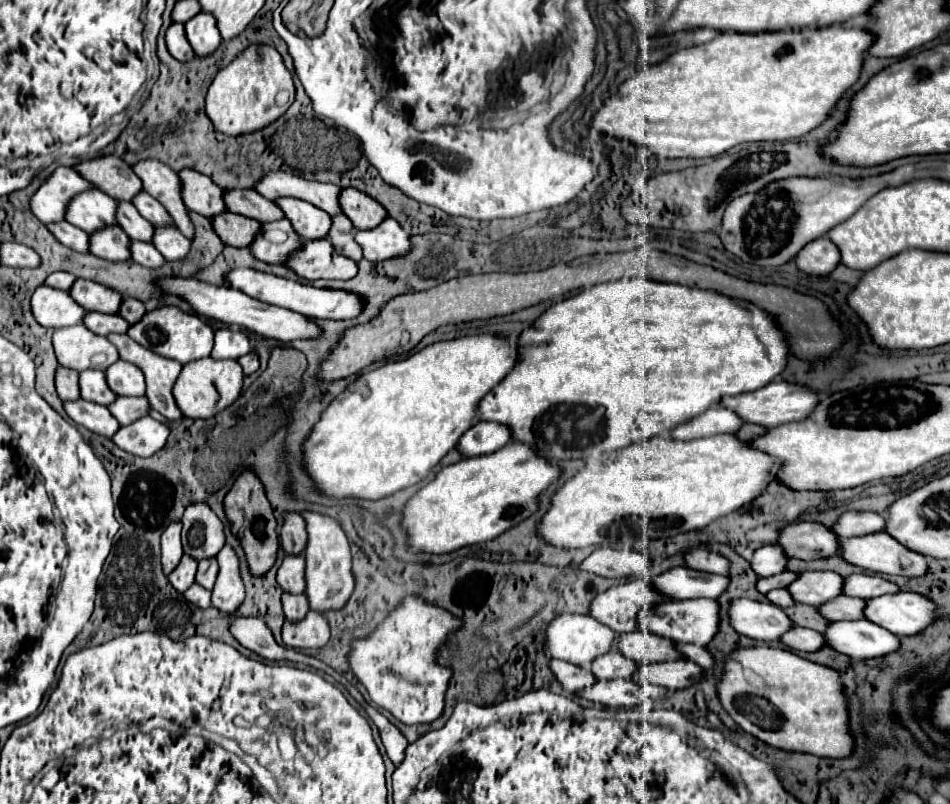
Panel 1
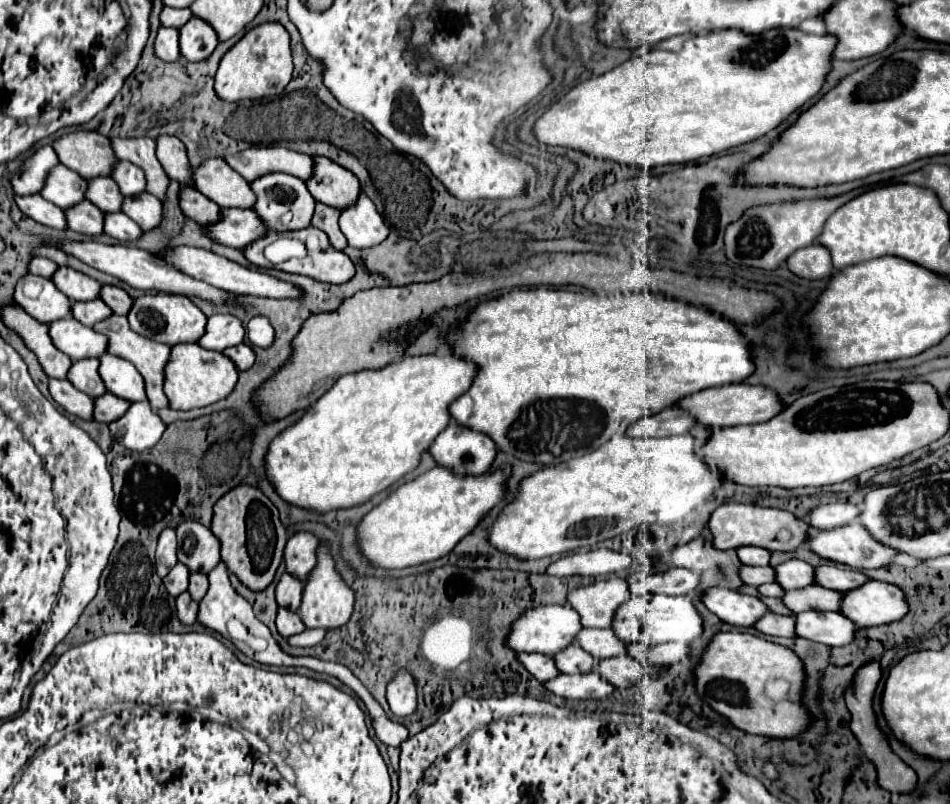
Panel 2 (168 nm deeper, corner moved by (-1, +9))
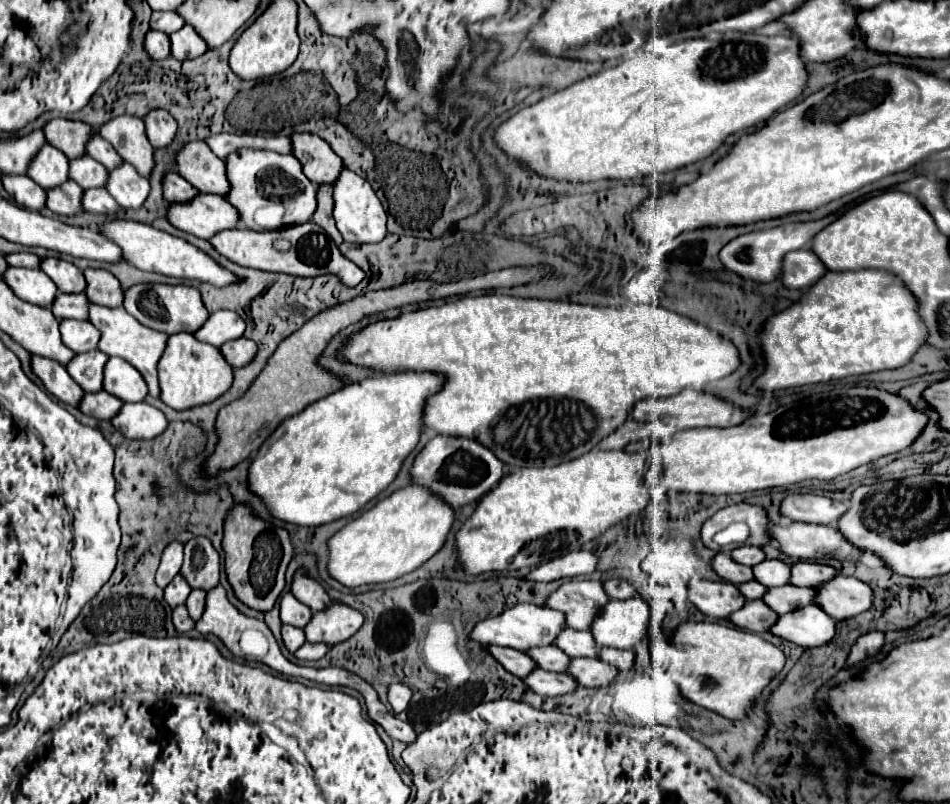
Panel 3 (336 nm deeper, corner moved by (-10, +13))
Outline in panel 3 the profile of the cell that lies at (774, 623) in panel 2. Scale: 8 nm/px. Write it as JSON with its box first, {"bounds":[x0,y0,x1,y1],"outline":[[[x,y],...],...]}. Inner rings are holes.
{"bounds":[729,599,779,633],"outline":[[[759,599],[759,601],[747,601],[743,609],[739,609],[729,617],[729,621],[741,629],[763,633],[763,631],[771,631],[771,627],[777,623],[777,617],[779,615],[773,613],[773,609],[769,609],[769,605],[765,605]]]}

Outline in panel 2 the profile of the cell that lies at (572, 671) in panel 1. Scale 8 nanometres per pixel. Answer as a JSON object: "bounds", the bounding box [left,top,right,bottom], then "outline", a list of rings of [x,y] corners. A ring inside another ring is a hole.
{"bounds":[516,653,560,683],"outline":[[[518,653],[516,659],[526,667],[526,671],[532,677],[536,677],[542,683],[548,681],[548,679],[552,679],[552,677],[556,677],[556,675],[560,675],[558,669],[556,669],[556,665],[554,665],[554,661],[548,655],[540,655],[540,653]]]}

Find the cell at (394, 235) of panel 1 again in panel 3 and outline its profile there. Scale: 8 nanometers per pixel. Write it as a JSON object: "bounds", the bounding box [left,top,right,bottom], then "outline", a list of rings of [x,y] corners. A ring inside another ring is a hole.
{"bounds":[333,169,387,243],"outline":[[[349,169],[341,171],[339,181],[333,185],[333,199],[335,199],[335,209],[333,217],[337,221],[337,229],[341,231],[343,239],[349,243],[377,243],[387,235],[387,213],[377,199],[373,187],[369,181],[359,177],[357,173],[351,173]]]}

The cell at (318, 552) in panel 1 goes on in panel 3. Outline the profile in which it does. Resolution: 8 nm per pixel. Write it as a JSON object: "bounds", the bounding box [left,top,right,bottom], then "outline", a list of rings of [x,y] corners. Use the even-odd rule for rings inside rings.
{"bounds":[305,601,361,645],"outline":[[[333,601],[325,613],[313,613],[311,621],[305,625],[305,637],[309,643],[323,641],[327,645],[335,645],[357,633],[361,625],[361,611],[341,601]]]}

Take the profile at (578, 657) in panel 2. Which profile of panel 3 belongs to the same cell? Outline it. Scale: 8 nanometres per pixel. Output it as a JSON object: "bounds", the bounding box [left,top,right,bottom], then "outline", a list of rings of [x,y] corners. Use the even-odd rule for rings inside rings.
{"bounds":[527,645,571,671],"outline":[[[557,645],[531,649],[531,651],[527,651],[527,655],[531,655],[535,659],[535,663],[541,663],[541,669],[547,669],[547,671],[565,671],[571,661],[571,657]]]}

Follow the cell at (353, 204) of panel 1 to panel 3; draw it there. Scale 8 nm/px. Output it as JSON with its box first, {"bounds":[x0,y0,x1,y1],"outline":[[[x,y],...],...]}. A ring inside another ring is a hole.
{"bounds":[291,133,343,185],"outline":[[[297,133],[291,135],[291,141],[293,155],[301,161],[307,179],[311,179],[315,185],[333,185],[333,181],[337,181],[337,173],[341,173],[343,161],[321,137]]]}

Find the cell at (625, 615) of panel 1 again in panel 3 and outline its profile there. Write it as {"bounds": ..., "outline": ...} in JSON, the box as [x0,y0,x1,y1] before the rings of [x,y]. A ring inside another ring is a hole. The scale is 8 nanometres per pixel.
{"bounds":[547,581,611,629],"outline":[[[569,581],[549,595],[547,607],[567,615],[567,627],[589,629],[593,617],[601,613],[611,597],[605,593],[603,581]]]}

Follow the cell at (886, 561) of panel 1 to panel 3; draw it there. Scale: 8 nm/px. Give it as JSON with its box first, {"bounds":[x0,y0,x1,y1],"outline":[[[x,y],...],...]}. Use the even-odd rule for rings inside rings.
{"bounds":[773,523,863,559],"outline":[[[793,523],[789,527],[773,527],[773,539],[779,543],[779,549],[789,557],[797,559],[855,559],[863,555],[863,549],[849,545],[841,537],[839,529],[831,525],[809,525]]]}

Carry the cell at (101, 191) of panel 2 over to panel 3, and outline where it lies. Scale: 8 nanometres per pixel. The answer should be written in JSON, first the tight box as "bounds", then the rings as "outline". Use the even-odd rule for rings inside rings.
{"bounds":[69,155,109,189],"outline":[[[85,155],[71,161],[69,177],[77,181],[83,189],[97,189],[97,187],[105,187],[105,181],[109,179],[109,171],[99,161],[93,161],[93,157]]]}

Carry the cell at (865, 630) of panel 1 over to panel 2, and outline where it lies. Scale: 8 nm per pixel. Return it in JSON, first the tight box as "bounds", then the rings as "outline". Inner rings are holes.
{"bounds":[794,611,854,647],"outline":[[[806,611],[794,617],[796,637],[822,643],[826,647],[840,647],[852,641],[854,625],[844,615],[833,611]]]}

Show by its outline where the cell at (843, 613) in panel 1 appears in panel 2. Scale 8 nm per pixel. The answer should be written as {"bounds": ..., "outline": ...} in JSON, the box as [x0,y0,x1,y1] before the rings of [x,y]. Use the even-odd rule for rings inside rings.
{"bounds":[782,585,840,615],"outline":[[[808,585],[796,591],[784,591],[782,603],[796,615],[802,611],[838,611],[840,595],[830,589],[820,589],[818,585]]]}

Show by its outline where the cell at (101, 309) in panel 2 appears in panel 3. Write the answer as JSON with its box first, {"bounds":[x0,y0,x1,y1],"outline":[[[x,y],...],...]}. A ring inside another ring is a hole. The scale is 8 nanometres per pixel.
{"bounds":[51,293,89,319],"outline":[[[59,293],[51,311],[55,317],[61,317],[61,319],[89,319],[89,297],[85,297],[85,293],[79,293],[79,295],[65,295],[65,293]]]}

